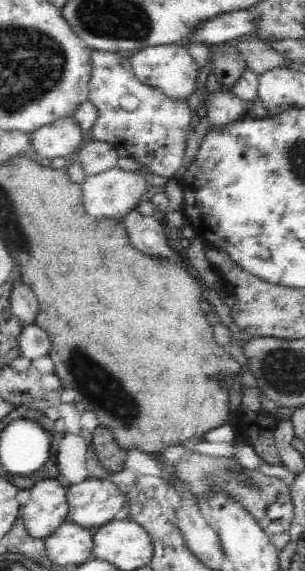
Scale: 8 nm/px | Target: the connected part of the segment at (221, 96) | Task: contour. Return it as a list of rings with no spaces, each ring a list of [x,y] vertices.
[[[218,91],[208,99],[207,110],[204,111],[211,125],[225,125],[239,119],[245,113],[245,105],[239,95],[231,91]]]

